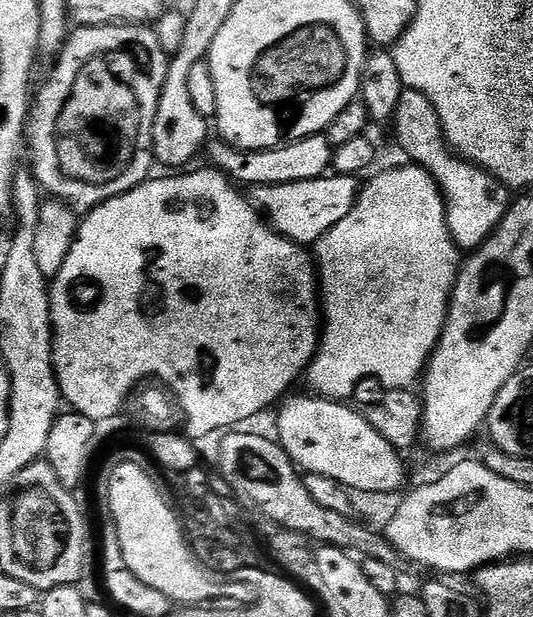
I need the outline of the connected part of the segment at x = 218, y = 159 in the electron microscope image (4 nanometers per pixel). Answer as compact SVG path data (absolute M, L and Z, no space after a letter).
M329 135L306 136L303 140L290 140L279 146L259 152L249 152L243 148L234 148L221 138L214 138L207 143L204 156L213 167L223 172L225 176L239 185L270 188L274 184L287 184L288 182L308 182L331 171L335 147L330 142Z

